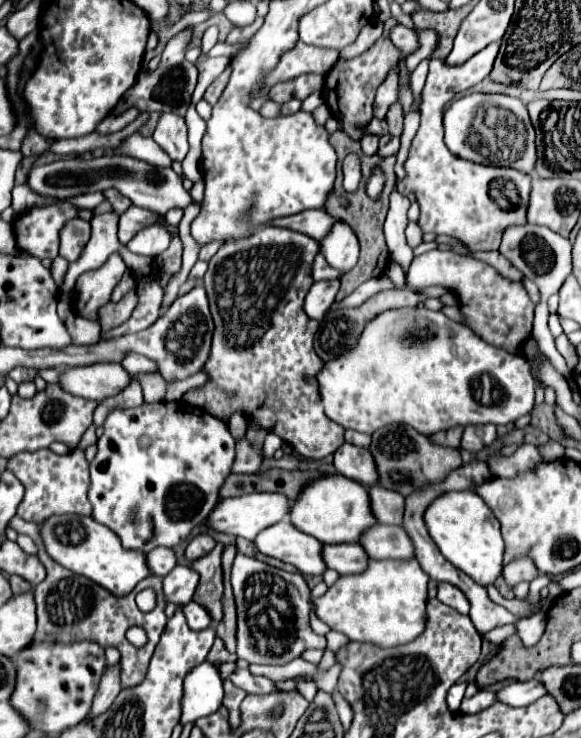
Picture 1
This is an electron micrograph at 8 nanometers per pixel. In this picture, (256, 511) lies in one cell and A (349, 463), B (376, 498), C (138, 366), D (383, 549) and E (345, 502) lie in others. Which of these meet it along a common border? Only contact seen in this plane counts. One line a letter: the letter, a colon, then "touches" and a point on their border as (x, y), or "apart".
A: apart
B: apart
C: apart
D: apart
E: touches (288, 508)

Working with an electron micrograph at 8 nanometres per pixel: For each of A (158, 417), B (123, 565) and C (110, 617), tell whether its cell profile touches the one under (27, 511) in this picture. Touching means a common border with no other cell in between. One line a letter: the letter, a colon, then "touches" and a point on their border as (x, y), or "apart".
A: touches (87, 490)
B: touches (64, 514)
C: touches (27, 520)

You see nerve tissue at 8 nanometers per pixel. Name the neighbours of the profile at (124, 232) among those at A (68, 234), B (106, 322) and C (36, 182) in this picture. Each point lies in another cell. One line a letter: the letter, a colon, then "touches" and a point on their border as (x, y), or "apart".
A: apart
B: apart
C: touches (145, 208)

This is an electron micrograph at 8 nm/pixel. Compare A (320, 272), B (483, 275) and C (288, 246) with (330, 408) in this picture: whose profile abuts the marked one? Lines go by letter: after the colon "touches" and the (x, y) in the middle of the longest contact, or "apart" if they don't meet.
A: apart
B: touches (485, 341)
C: touches (321, 400)

